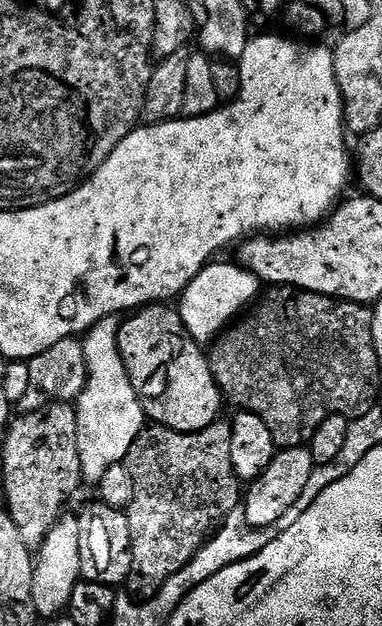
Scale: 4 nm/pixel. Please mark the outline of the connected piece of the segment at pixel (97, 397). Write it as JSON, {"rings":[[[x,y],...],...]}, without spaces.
{"rings":[[[118,318],[103,319],[86,332],[81,339],[85,349],[87,384],[74,404],[74,409],[77,413],[77,445],[81,457],[81,469],[84,480],[88,484],[91,482],[91,485],[98,484],[99,479],[105,477],[105,473],[113,465],[123,463],[126,460],[133,441],[137,441],[139,434],[145,430],[145,416],[141,409],[141,401],[129,381],[123,358],[119,352],[119,325],[120,320]]]}

